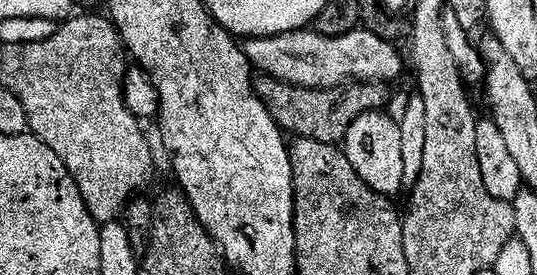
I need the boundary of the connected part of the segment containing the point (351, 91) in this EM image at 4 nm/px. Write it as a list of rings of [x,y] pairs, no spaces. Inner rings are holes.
[[[262,76],[256,80],[255,84],[256,94],[263,102],[268,104],[270,115],[273,116],[280,130],[288,134],[291,132],[293,133],[292,135],[298,138],[315,139],[319,143],[333,143],[336,145],[345,140],[350,125],[357,117],[365,114],[365,112],[386,110],[389,107],[388,103],[391,99],[388,89],[390,86],[383,81],[365,81],[346,86],[342,89],[330,89],[297,87],[290,83],[283,83],[271,76]]]

